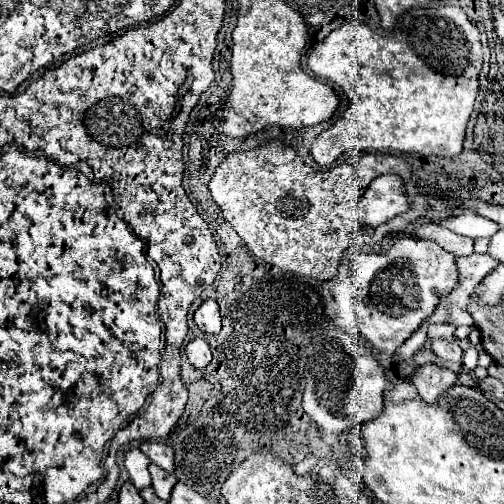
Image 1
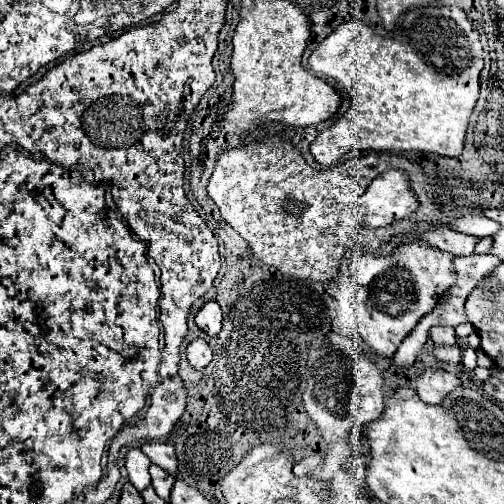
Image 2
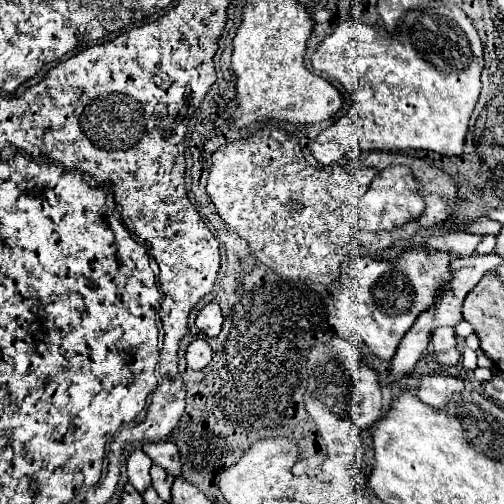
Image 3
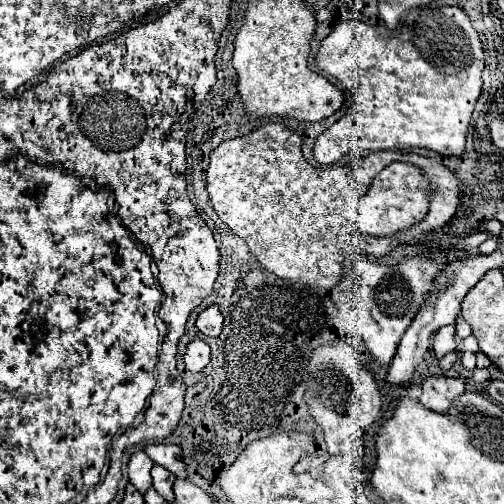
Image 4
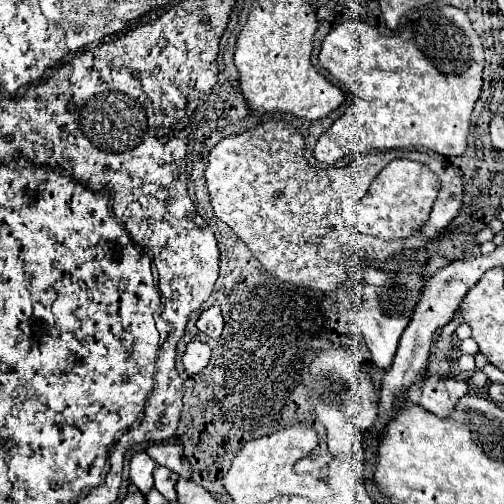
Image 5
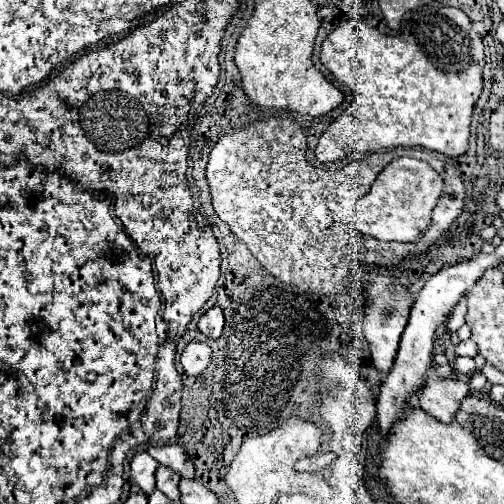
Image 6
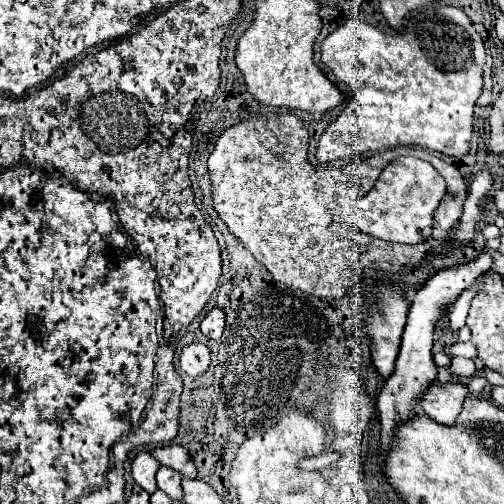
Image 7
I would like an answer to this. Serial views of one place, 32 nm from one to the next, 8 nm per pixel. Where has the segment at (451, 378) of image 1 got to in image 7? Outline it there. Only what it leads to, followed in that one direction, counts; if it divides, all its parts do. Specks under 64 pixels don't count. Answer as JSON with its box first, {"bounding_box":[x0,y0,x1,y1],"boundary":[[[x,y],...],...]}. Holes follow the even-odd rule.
{"bounding_box":[420,380,468,426],"boundary":[[[434,380],[432,388],[424,394],[420,406],[432,420],[446,426],[454,426],[462,412],[462,404],[466,396],[468,396],[468,388],[464,384],[450,382],[448,386],[438,386],[438,382]]]}

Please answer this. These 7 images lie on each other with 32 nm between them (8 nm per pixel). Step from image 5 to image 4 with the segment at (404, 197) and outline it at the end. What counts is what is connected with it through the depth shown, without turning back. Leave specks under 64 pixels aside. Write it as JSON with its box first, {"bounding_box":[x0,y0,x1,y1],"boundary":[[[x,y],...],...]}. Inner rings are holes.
{"bounding_box":[356,162,434,236],"boundary":[[[392,162],[374,178],[368,192],[360,198],[356,228],[370,236],[406,234],[414,224],[424,220],[432,196],[434,192],[430,188],[430,178],[422,168],[410,162]]]}

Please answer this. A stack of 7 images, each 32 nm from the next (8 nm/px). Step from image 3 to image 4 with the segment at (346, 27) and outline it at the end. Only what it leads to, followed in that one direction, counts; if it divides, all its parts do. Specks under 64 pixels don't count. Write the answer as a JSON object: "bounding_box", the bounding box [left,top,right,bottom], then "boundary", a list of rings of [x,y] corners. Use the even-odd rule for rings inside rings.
{"bounding_box":[316,6,484,156],"boundary":[[[442,6],[442,8],[414,8],[410,10],[410,14],[406,16],[406,22],[402,26],[402,32],[398,36],[392,38],[384,38],[380,36],[372,26],[360,22],[360,20],[348,20],[348,22],[340,22],[320,44],[320,50],[316,54],[316,66],[338,78],[352,94],[352,106],[348,108],[348,112],[334,122],[330,128],[336,128],[336,124],[344,124],[344,144],[348,144],[348,152],[376,152],[376,150],[410,150],[410,148],[428,148],[434,150],[442,156],[462,156],[464,148],[466,148],[466,134],[468,134],[468,124],[470,124],[470,116],[474,110],[474,104],[480,96],[480,88],[482,88],[482,68],[484,68],[484,52],[482,52],[482,42],[478,32],[472,28],[472,22],[468,18],[468,14],[456,6]]]}

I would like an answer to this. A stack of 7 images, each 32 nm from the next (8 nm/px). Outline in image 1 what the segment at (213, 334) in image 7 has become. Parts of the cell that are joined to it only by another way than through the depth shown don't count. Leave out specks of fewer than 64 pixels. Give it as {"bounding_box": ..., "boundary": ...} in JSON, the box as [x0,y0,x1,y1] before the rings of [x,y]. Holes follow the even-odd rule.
{"bounding_box":[194,300,220,334],"boundary":[[[206,300],[194,314],[196,326],[206,334],[218,334],[220,332],[220,308],[214,300]]]}

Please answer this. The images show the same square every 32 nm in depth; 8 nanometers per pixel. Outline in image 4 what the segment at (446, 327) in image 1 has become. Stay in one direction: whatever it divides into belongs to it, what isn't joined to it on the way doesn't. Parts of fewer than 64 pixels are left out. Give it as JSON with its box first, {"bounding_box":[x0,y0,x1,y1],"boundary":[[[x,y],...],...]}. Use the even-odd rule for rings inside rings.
{"bounding_box":[436,328,456,356],"boundary":[[[442,328],[436,334],[436,356],[444,356],[448,352],[456,350],[456,342],[454,342],[454,328]]]}

